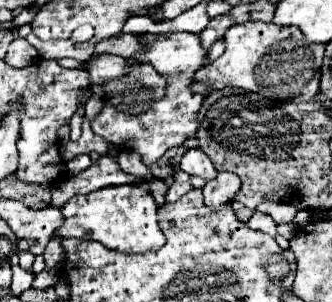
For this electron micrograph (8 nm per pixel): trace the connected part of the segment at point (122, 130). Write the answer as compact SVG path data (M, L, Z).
M190 32L162 34L162 36L146 34L144 40L146 40L146 52L144 54L138 52L136 56L132 56L132 60L134 62L150 62L160 74L168 76L166 98L160 102L154 102L148 112L142 112L138 116L120 114L114 110L114 106L106 104L102 114L98 114L98 118L92 122L92 132L120 148L134 150L136 154L140 154L144 164L150 168L154 162L158 162L158 158L164 156L164 152L168 148L182 146L182 142L188 136L196 136L196 128L198 128L196 112L200 110L204 96L194 94L190 90L190 82L194 80L194 72L206 64L206 52L200 46L198 36L190 34Z

